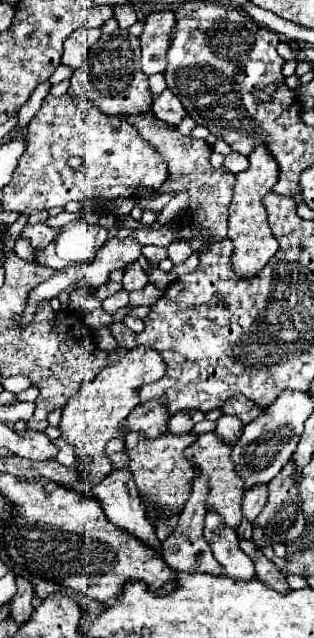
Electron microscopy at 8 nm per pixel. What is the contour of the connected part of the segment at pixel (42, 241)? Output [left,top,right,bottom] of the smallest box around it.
[21,224,59,248]

